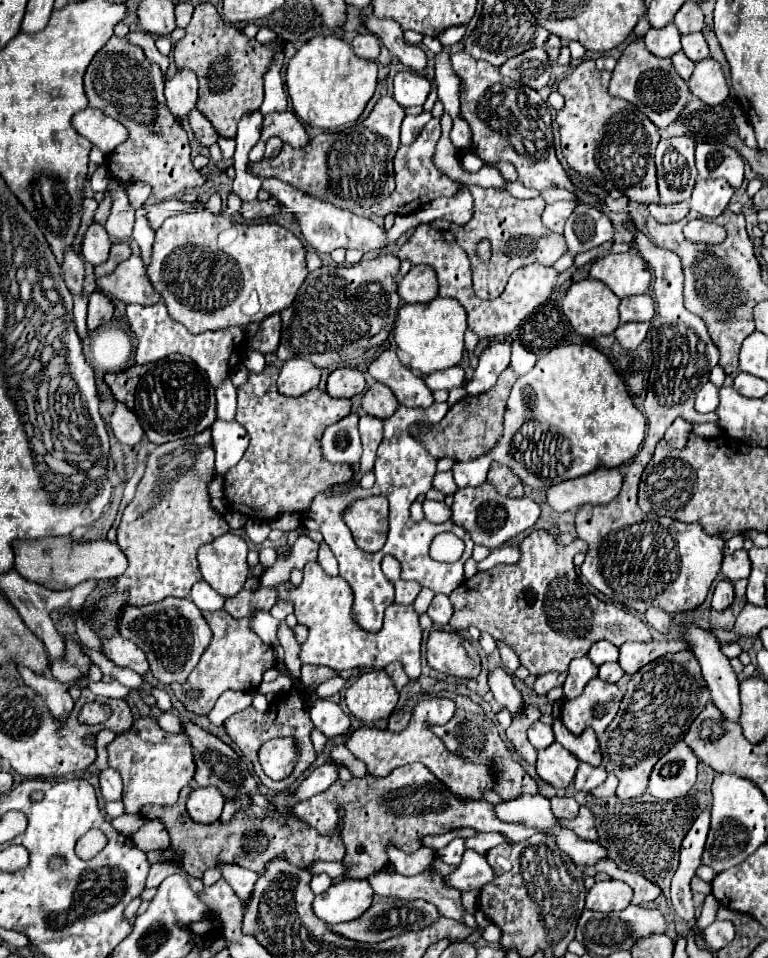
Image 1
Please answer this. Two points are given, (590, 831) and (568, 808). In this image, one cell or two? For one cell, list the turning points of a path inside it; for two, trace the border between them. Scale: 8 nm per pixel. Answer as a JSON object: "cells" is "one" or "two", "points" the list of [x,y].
{"cells":"two","points":[[560,820],[574,820],[579,815],[580,805]]}

